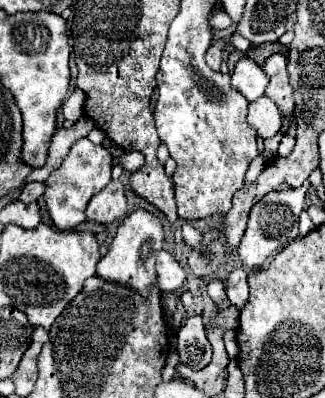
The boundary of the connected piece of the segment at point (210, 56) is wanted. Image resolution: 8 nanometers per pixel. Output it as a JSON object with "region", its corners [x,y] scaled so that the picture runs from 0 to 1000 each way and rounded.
{"region":[[[692,90],[686,101],[649,111],[649,121],[637,126],[631,151],[637,151],[637,161],[643,161],[655,176],[674,176],[680,156],[686,156],[686,121],[692,121],[698,111],[711,111],[711,95],[717,95],[717,90]]]}

